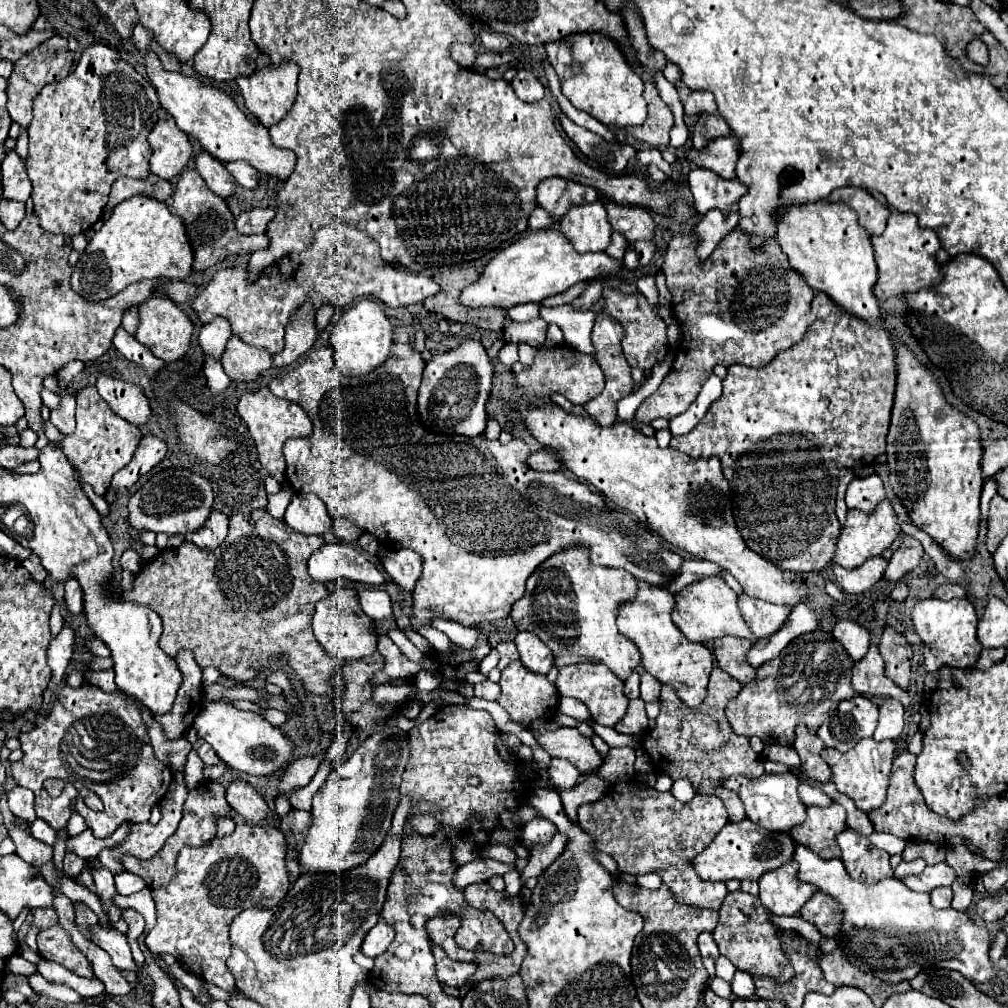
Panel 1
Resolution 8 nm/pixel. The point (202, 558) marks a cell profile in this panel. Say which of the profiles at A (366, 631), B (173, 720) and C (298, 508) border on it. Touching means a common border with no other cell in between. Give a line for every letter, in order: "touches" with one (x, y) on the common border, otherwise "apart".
A: touches (313, 633)
B: touches (193, 656)
C: touches (297, 531)

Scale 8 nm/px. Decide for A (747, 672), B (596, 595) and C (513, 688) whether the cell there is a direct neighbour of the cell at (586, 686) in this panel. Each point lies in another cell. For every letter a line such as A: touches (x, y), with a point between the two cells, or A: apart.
A: apart
B: touches (596, 662)
C: touches (557, 690)

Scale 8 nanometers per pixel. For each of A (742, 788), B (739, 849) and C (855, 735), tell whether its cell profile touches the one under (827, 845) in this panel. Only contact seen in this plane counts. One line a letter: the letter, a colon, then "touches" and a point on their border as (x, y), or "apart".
A: touches (802, 822)
B: touches (791, 837)
C: apart

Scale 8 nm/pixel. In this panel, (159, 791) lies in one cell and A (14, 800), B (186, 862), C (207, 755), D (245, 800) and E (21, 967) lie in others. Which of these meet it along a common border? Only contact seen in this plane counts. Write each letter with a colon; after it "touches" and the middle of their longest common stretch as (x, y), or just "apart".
A: touches (33, 794)
B: apart
C: apart
D: apart
E: apart

